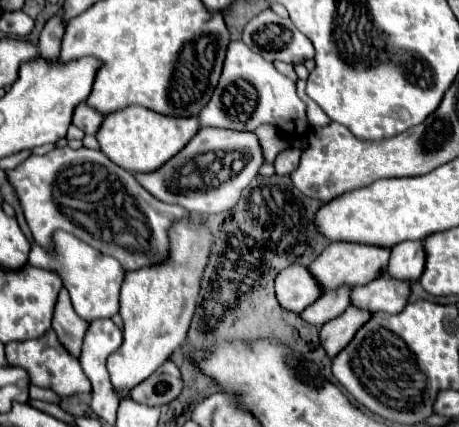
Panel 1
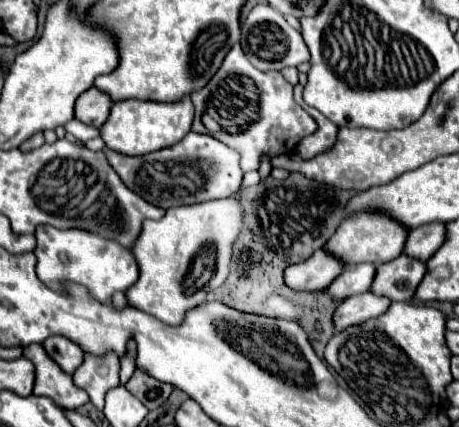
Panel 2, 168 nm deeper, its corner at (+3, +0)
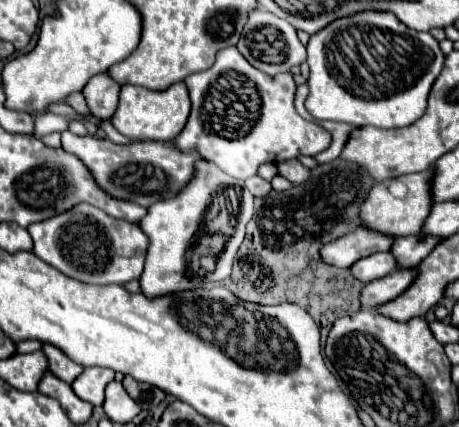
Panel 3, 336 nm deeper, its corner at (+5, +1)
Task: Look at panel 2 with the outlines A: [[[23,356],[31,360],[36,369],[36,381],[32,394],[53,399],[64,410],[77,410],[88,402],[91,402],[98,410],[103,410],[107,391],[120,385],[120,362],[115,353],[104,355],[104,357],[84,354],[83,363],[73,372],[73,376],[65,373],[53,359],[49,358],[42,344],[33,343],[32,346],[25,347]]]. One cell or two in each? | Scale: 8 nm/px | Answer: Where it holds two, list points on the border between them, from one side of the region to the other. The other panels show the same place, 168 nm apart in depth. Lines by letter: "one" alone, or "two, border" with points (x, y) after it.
A: two, border (72, 376), (72, 382), (86, 392), (90, 401)

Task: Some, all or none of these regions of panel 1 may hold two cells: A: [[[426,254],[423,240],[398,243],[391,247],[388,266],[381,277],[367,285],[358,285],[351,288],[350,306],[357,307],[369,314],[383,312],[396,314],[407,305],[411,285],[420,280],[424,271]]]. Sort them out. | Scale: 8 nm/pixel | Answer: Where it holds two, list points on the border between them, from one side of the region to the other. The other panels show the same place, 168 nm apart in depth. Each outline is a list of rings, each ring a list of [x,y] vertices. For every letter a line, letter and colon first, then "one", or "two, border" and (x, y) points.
A: two, border (383, 275), (397, 279), (411, 284)

